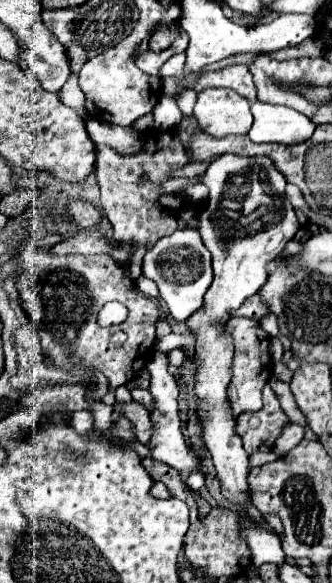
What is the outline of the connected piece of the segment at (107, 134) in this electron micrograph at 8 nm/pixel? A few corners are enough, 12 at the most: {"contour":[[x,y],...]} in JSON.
{"contour":[[91,119],[87,131],[95,145],[119,155],[143,149],[143,133],[133,127]]}

